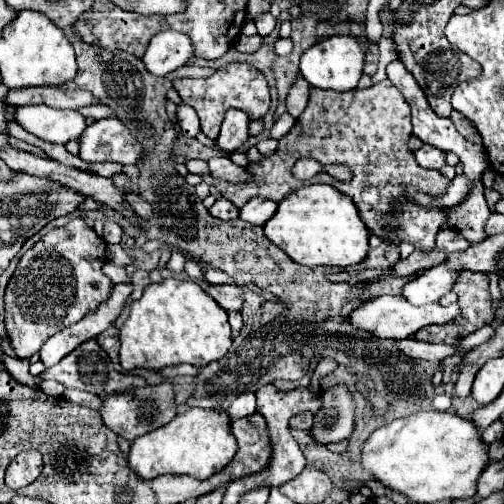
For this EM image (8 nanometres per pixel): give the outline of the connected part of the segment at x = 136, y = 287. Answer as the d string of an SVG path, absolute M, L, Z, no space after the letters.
M137 270L137 272L133 272L133 274L131 274L131 286L133 286L131 298L133 298L133 300L141 298L143 288L145 288L149 282L151 282L151 280L149 280L149 272L145 272L145 270Z

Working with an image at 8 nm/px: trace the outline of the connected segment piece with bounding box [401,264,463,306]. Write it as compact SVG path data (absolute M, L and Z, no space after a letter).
M439 264L439 266L431 268L431 270L427 270L425 274L417 276L409 284L405 284L401 296L411 300L415 306L437 302L441 296L451 292L451 288L459 280L461 272L463 270L455 270L449 264L445 264L445 266Z

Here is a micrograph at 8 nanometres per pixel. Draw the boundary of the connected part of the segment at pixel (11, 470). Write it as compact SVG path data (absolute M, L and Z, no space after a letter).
M25 450L21 454L17 454L11 464L7 466L7 474L5 474L5 484L11 488L21 488L31 484L43 468L43 460L41 454L37 450Z

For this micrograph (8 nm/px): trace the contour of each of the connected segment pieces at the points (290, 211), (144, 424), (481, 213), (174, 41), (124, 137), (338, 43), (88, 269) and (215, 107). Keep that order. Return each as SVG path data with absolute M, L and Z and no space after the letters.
M331 184L303 186L277 204L277 212L263 226L265 236L287 256L305 266L339 266L359 264L369 250L369 230L361 222L355 204Z
M159 382L159 384L147 384L141 390L131 388L125 390L123 394L111 394L103 398L103 408L99 410L105 426L109 430L113 430L115 434L123 436L125 440L133 442L135 438L153 432L157 428L161 428L163 424L171 422L177 414L175 410L175 392L173 392L173 384L171 382Z
M475 186L475 190L471 190L471 198L467 198L463 206L447 210L447 222L459 222L459 228L463 230L463 236L469 240L469 244L479 244L487 238L485 222L489 216L491 210L485 202L483 186Z
M167 30L167 32L159 32L151 40L151 44L143 56L143 62L151 74L165 76L165 74L185 66L189 58L193 58L191 38L187 38L187 34Z
M117 118L97 120L83 132L79 156L87 162L137 164L143 158L141 142Z
M331 36L315 46L311 46L303 56L301 56L301 74L303 78L315 86L315 88L325 88L325 90L353 90L361 78L361 68L365 62L365 44L361 46L353 36Z
M83 218L47 232L23 254L5 290L7 338L19 358L37 354L49 336L79 322L109 296L113 284L101 272L105 260L105 242Z
M227 64L219 68L213 76L193 80L193 78L179 78L175 80L175 90L183 98L183 104L189 104L197 110L199 120L201 120L201 132L215 140L219 136L219 128L223 122L223 114L229 108L239 108L249 114L251 120L257 120L267 114L269 110L269 86L265 76L249 66L249 64Z

